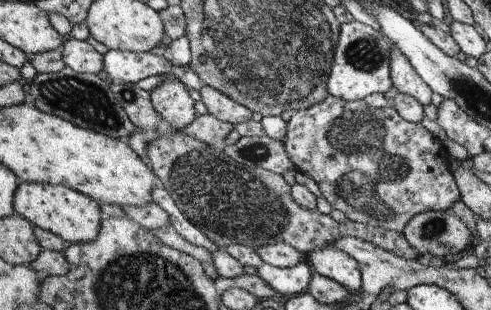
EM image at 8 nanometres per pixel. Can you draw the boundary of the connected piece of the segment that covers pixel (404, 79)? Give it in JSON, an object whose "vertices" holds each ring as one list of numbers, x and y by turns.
{"vertices":[[392,42,389,48,389,63,393,86,401,93,413,96,423,106,431,103,433,90,412,68,405,54]]}

